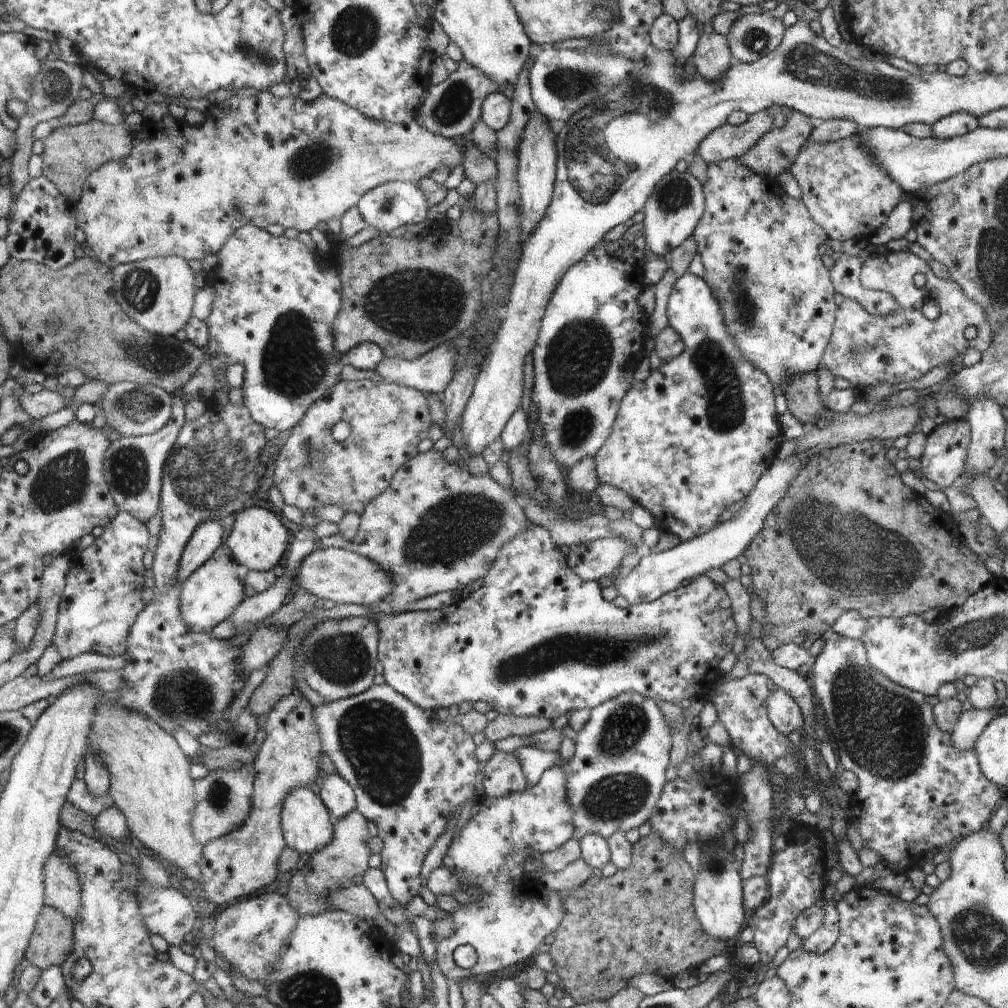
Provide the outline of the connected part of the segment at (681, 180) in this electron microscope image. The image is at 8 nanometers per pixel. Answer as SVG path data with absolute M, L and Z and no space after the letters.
M671 171L657 185L643 209L645 249L649 249L658 257L669 257L675 248L693 237L697 225L704 218L705 204L704 186L696 177L691 176L687 171L684 173Z

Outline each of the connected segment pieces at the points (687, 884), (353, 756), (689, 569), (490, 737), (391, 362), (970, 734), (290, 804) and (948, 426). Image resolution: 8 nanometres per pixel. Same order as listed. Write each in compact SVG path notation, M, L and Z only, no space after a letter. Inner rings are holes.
M652 829L650 834L642 836L636 844L631 845L633 858L631 859L631 866L628 869L619 869L614 876L608 878L603 877L599 873L592 874L592 877L584 882L584 885L574 889L567 889L558 891L558 897L561 897L562 905L565 905L565 916L562 918L561 925L555 933L556 940L545 950L550 957L556 973L560 977L559 987L563 988L572 997L577 1005L594 1003L595 1001L606 1001L617 995L618 990L626 988L628 978L638 976L638 974L655 974L665 978L670 976L671 980L682 975L685 971L690 969L697 969L696 964L700 964L712 956L723 955L726 944L721 939L709 936L704 929L701 928L701 922L697 920L696 910L693 908L693 887L695 882L696 872L690 868L686 862L683 854L668 843L661 834L655 829Z
M386 683L381 686L373 684L373 687L369 691L362 692L360 695L332 703L324 703L322 706L313 708L313 724L317 726L317 736L322 742L322 753L330 758L336 767L336 773L354 790L357 812L360 812L368 822L371 821L377 827L377 836L384 843L384 848L380 852L380 856L382 857L380 870L384 874L390 895L404 908L416 894L419 894L420 866L422 866L422 860L424 860L426 852L434 846L434 842L446 830L448 820L452 818L452 814L466 800L474 798L474 776L478 772L478 762L474 758L474 742L472 742L472 736L464 732L460 724L456 724L453 719L454 717L449 716L447 720L440 720L432 709L422 709L420 705L413 704L408 697L401 696L396 689L392 689Z
M792 455L784 461L775 459L772 465L765 471L760 482L753 489L752 494L746 498L744 506L735 513L727 522L720 523L717 528L710 532L695 537L694 540L682 541L675 548L659 554L642 552L640 563L626 576L616 574L613 586L618 595L623 596L630 605L637 603L650 603L661 599L663 595L680 587L684 580L704 575L712 568L719 568L729 560L738 558L746 552L755 537L765 527L765 521L770 512L788 494L789 485L801 471L803 463L799 458Z
M500 715L493 722L487 722L483 731L486 740L494 744L497 740L510 736L528 736L540 733L551 727L552 719L547 717L526 717L525 715Z
M452 342L443 343L412 361L385 356L374 370L383 382L442 395L456 372L456 353Z
M972 709L962 713L956 729L952 732L957 748L973 751L978 738L994 719L994 715L995 712L992 709Z
M310 786L299 787L286 796L281 811L281 832L284 834L286 847L300 852L306 858L332 841L332 824L328 824L328 812L322 802Z
M966 419L943 422L926 438L925 450L919 459L920 470L924 472L926 479L932 480L942 489L957 484L968 461L968 449L972 445L972 430L969 428L969 422Z

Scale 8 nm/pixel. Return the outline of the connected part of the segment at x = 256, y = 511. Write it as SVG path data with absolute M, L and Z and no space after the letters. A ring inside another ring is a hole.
M250 506L237 513L235 527L227 544L238 564L248 570L266 572L266 570L273 570L274 566L280 562L280 558L284 556L288 546L288 532L272 512Z

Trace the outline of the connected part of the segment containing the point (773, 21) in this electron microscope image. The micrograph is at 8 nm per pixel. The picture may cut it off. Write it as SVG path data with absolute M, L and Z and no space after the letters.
M764 10L739 17L725 38L734 60L738 60L738 63L754 63L780 45L784 32L782 20Z

